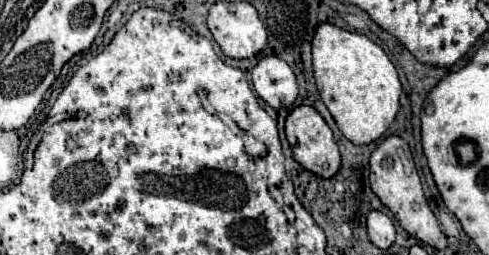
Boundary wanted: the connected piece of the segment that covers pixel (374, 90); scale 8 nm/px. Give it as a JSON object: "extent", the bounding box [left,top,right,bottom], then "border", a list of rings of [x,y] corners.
{"extent":[312,22,402,144],"border":[[[322,22],[312,38],[312,62],[318,92],[340,132],[352,144],[370,144],[378,140],[392,124],[402,94],[398,72],[386,52],[364,34]]]}

